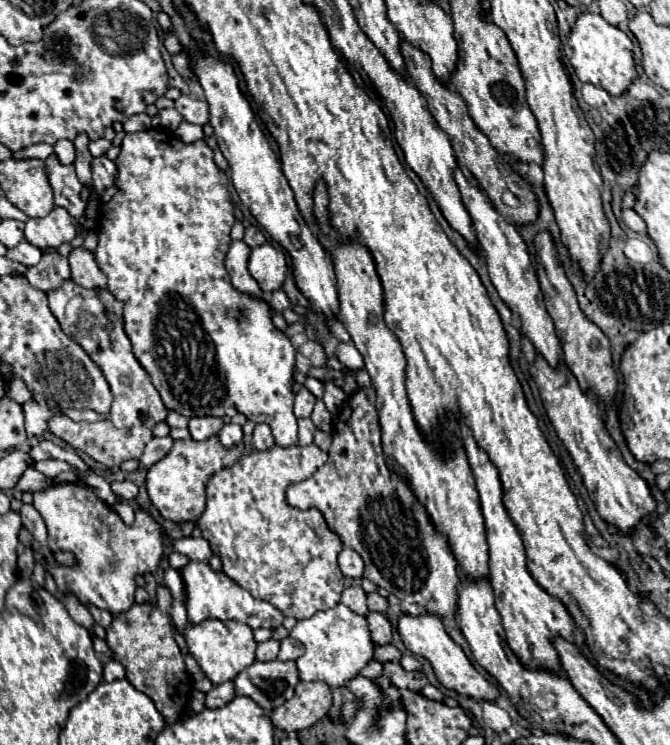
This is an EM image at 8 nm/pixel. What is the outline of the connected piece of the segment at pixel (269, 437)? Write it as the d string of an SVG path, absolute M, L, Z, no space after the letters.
M257 424L255 426L255 432L253 432L253 446L257 450L267 450L273 444L275 444L275 440L273 440L273 434L271 434L269 424Z

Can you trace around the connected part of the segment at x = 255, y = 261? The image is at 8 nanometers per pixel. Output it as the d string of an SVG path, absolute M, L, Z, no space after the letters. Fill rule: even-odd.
M271 244L257 246L249 256L249 274L257 280L263 292L279 290L287 274L287 258Z

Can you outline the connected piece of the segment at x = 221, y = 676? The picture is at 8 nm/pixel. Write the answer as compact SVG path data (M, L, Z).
M203 620L199 624L187 624L185 640L189 646L191 656L197 660L203 674L217 686L227 680L233 680L243 668L251 666L255 662L255 646L253 630L237 620Z

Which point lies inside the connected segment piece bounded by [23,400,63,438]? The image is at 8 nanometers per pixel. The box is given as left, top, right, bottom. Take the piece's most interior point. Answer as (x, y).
(36, 415)

